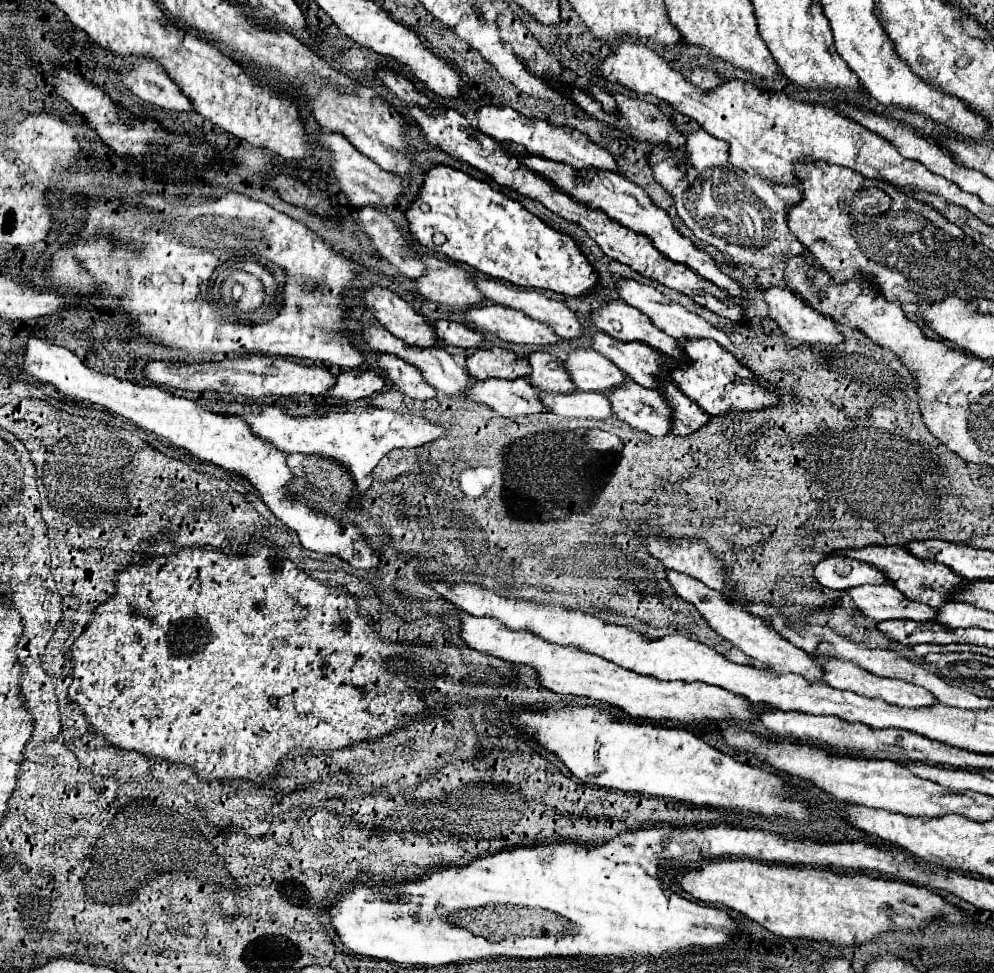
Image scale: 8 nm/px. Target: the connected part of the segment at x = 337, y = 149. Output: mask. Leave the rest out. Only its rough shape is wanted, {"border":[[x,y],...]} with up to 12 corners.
{"border":[[322,134],[334,176],[354,208],[390,208],[408,182]]}

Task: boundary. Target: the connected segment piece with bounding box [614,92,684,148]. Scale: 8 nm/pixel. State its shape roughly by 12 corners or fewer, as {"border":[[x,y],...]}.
{"border":[[616,92],[636,138],[684,146],[684,134],[654,104]]}

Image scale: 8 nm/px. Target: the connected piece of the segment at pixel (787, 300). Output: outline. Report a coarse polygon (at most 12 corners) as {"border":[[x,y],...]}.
{"border":[[790,290],[764,300],[786,336],[832,350],[844,342],[830,318]]}

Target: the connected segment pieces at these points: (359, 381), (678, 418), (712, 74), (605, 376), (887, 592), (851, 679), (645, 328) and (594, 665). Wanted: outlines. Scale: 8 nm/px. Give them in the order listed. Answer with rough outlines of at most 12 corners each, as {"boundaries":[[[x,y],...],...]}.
{"boundaries":[[[346,370],[328,394],[360,400],[380,392],[386,378],[372,370]],[[666,380],[662,394],[674,408],[672,434],[688,436],[710,416]],[[696,66],[690,80],[702,90],[716,88],[718,72]],[[596,350],[564,362],[578,390],[608,392],[628,376]],[[858,586],[850,598],[876,622],[932,622],[934,608],[896,586]],[[812,656],[822,682],[896,706],[938,702],[904,680],[880,678],[848,660]],[[612,300],[592,324],[620,342],[686,362],[682,344],[626,302]],[[458,612],[470,650],[526,664],[542,688],[632,718],[758,720],[702,682],[634,674],[576,646]]]}

